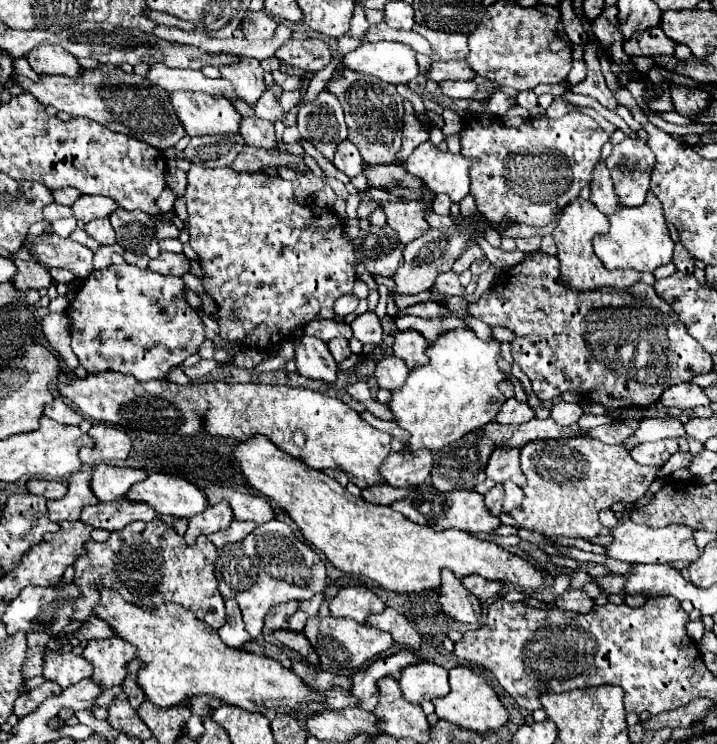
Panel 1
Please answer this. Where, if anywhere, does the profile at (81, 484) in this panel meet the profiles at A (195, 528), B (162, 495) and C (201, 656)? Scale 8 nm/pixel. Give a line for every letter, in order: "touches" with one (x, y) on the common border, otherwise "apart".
A: apart
B: apart
C: apart

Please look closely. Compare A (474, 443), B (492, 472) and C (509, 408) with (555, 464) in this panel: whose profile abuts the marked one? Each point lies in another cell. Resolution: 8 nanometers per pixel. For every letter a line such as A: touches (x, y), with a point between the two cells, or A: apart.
A: touches (547, 438)
B: touches (520, 469)
C: apart

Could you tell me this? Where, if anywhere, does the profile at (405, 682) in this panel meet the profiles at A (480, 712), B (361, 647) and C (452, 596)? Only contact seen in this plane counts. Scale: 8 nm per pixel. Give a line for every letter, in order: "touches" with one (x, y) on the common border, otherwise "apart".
A: touches (449, 688)
B: apart
C: apart

